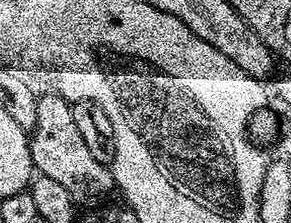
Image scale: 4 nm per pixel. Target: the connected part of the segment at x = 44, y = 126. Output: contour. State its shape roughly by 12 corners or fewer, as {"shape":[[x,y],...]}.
{"shape":[[41,95],[30,134],[33,169],[77,202],[113,191],[90,155],[72,104]]}

